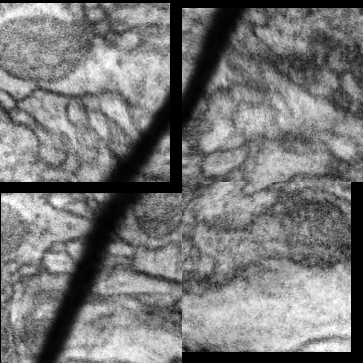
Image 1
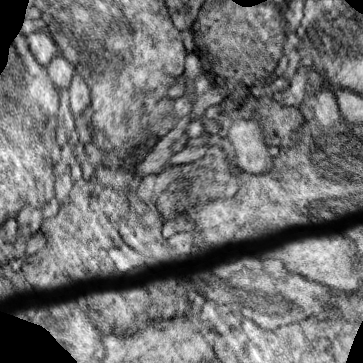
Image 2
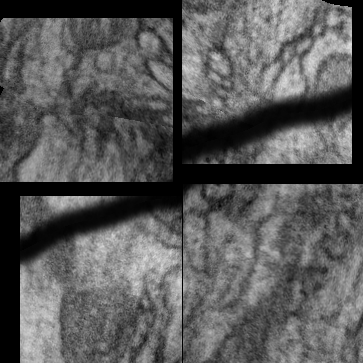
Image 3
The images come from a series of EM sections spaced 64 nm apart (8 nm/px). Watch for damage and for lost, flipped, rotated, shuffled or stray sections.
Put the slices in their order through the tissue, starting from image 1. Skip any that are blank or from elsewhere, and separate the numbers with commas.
1, 3, 2

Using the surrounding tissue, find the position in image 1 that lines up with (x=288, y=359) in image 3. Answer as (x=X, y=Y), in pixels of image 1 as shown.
(x=298, y=31)

